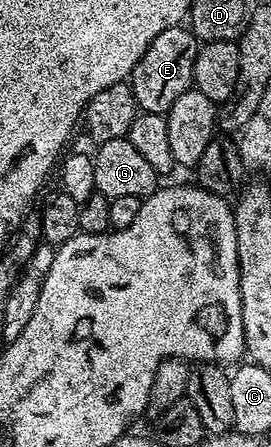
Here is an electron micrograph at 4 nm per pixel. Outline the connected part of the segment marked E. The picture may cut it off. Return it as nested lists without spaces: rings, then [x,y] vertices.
[[[185,26],[163,30],[163,34],[153,39],[151,46],[147,46],[143,58],[139,58],[131,77],[131,87],[141,112],[168,113],[175,98],[179,98],[179,94],[193,87],[193,71],[198,47],[197,37]]]

